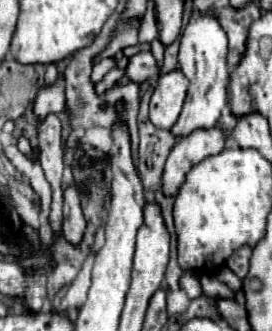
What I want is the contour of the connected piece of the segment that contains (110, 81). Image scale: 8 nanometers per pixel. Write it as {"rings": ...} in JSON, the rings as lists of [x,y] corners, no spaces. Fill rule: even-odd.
{"rings":[[[119,67],[111,69],[111,71],[101,79],[101,83],[95,87],[95,89],[97,89],[97,93],[103,93],[103,91],[105,91],[105,89],[109,89],[111,85],[115,85],[121,77],[125,77],[125,69],[119,69]]]}

